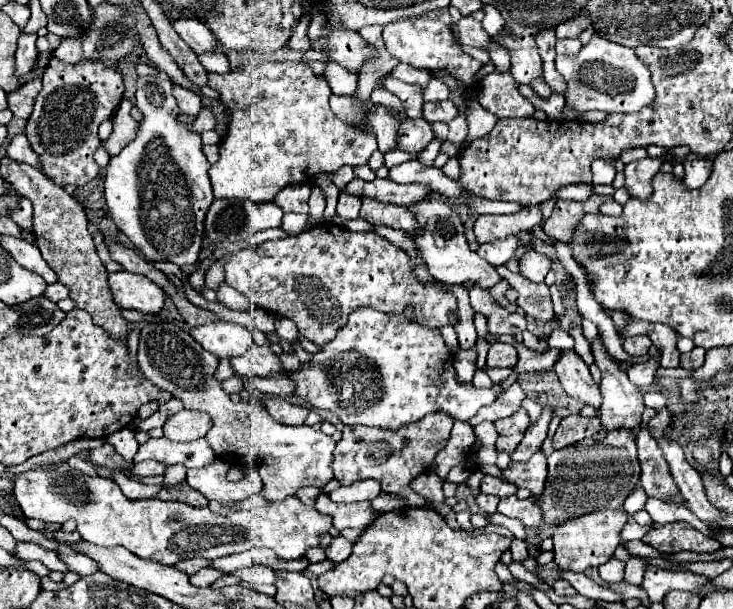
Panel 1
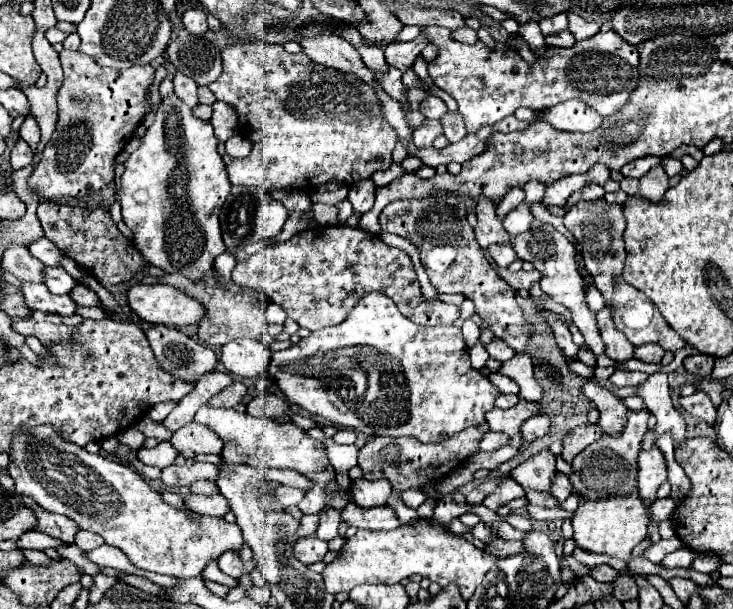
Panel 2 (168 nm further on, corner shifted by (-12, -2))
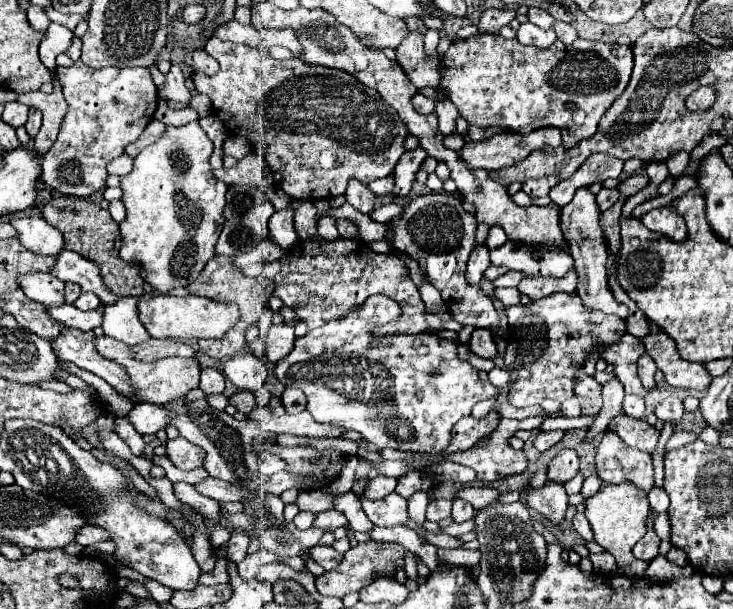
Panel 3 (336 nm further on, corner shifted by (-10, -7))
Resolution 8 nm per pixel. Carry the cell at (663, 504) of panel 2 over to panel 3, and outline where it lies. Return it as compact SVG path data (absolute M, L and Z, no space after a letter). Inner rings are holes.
M652 489L650 495L648 495L648 501L650 501L650 507L654 513L666 513L668 511L668 497L666 497L666 491L664 489Z

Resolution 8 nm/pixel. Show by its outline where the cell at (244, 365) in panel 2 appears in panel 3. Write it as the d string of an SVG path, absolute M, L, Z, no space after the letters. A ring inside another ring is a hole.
M254 353L234 355L224 363L224 375L244 391L256 391L264 385L268 367L262 359L258 359Z

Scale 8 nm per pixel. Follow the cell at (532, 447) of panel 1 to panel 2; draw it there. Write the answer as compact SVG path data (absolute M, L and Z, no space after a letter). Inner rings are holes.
M542 450L524 464L516 466L510 474L520 486L538 490L538 492L550 492L554 476L556 476L556 458L550 450Z

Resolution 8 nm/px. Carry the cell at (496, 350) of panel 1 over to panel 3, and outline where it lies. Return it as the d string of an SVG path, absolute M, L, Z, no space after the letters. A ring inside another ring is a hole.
M476 329L476 331L472 333L470 349L472 349L478 357L484 357L484 359L494 359L494 357L498 355L498 345L496 345L496 341L494 341L492 331L488 331L488 329Z

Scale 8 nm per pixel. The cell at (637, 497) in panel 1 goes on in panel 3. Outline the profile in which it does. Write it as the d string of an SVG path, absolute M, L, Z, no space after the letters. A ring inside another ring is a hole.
M676 431L672 437L670 437L670 441L666 443L666 453L668 451L672 451L672 449L676 449L676 447L682 447L684 443L690 443L690 441L696 441L696 433L688 433L688 431Z

